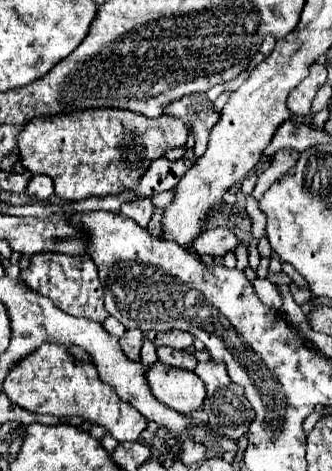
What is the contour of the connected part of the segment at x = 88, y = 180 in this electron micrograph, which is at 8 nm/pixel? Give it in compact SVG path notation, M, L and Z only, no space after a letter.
M88 110L82 114L72 114L66 118L42 118L28 122L18 134L20 162L32 174L46 174L54 182L56 196L68 202L78 202L90 196L110 196L124 190L134 190L140 176L148 170L150 162L164 156L170 148L180 148L186 144L188 130L184 122L174 122L172 116L142 118L140 114L128 110Z

